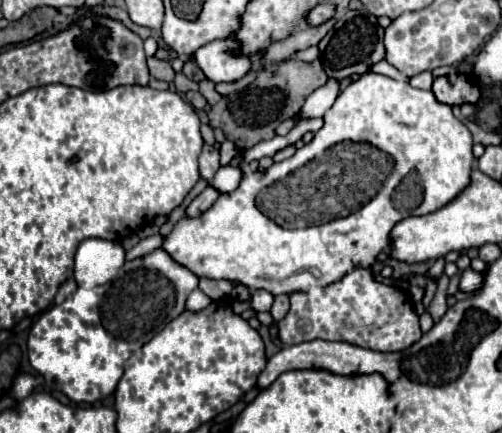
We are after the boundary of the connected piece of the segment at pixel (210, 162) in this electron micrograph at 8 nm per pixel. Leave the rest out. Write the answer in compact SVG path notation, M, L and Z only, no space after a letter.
M205 145L203 147L203 153L199 157L199 173L201 173L201 179L211 181L219 167L221 165L219 165L219 151L217 151L217 147Z

